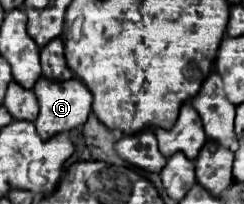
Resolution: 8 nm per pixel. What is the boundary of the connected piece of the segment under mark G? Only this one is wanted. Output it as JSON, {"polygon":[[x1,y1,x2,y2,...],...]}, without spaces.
{"polygon":[[39,78,37,84,33,86,33,92,39,98,39,108,41,108,39,116,35,120,35,128,37,128,37,134,45,140,49,140,51,136,55,136,59,132,67,132,67,130,73,130,73,128,85,124,91,114,93,96,91,96,89,88,77,78,71,78,67,82]]}

